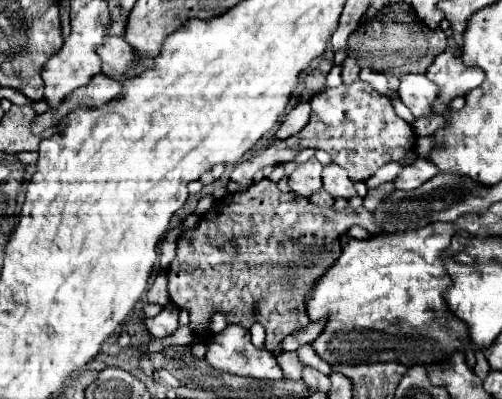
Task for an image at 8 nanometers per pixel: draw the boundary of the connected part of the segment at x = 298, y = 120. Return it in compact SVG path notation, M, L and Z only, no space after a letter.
M299 101L299 103L291 109L291 113L285 117L285 121L281 123L281 127L277 129L275 137L277 137L277 139L285 139L285 137L295 135L295 133L297 133L299 129L303 129L305 123L309 121L309 113L311 113L309 101Z

